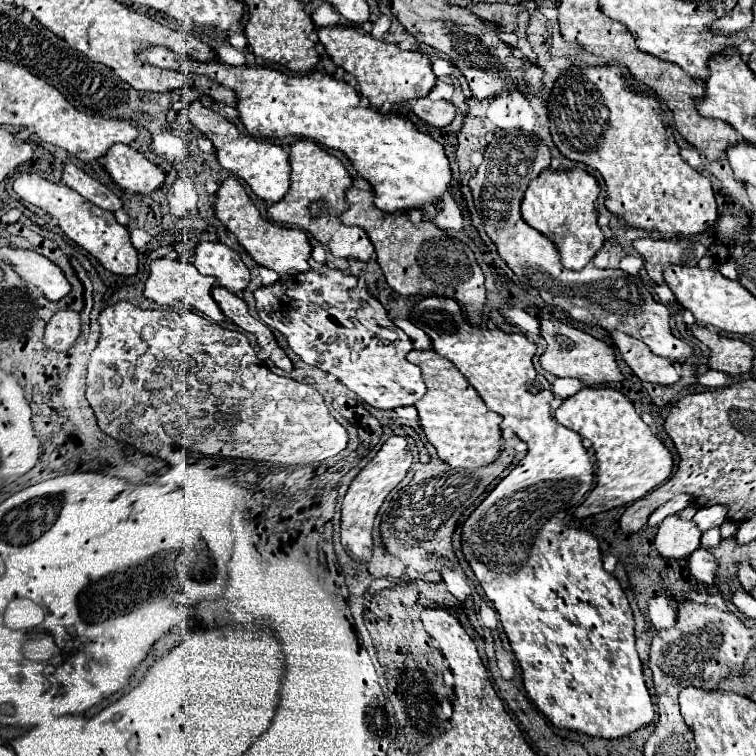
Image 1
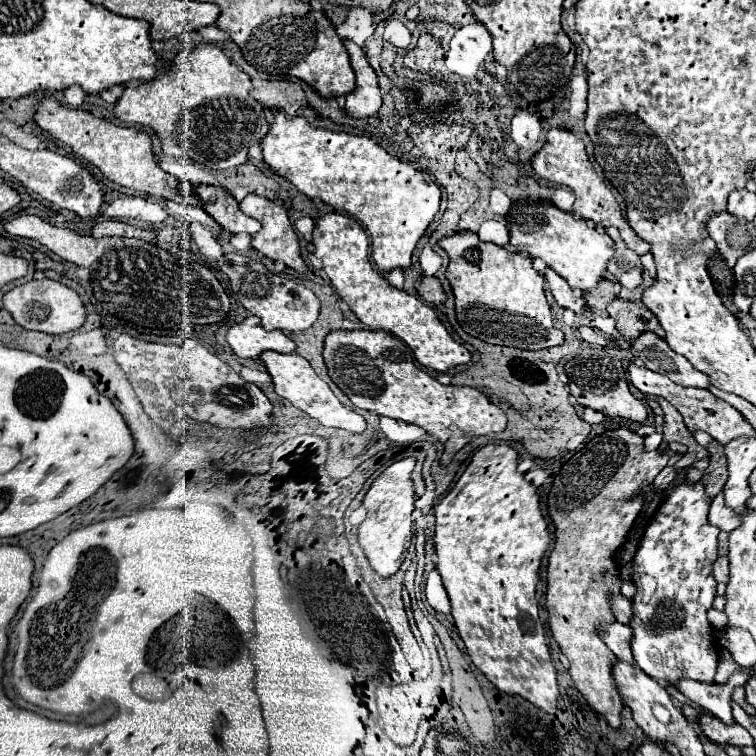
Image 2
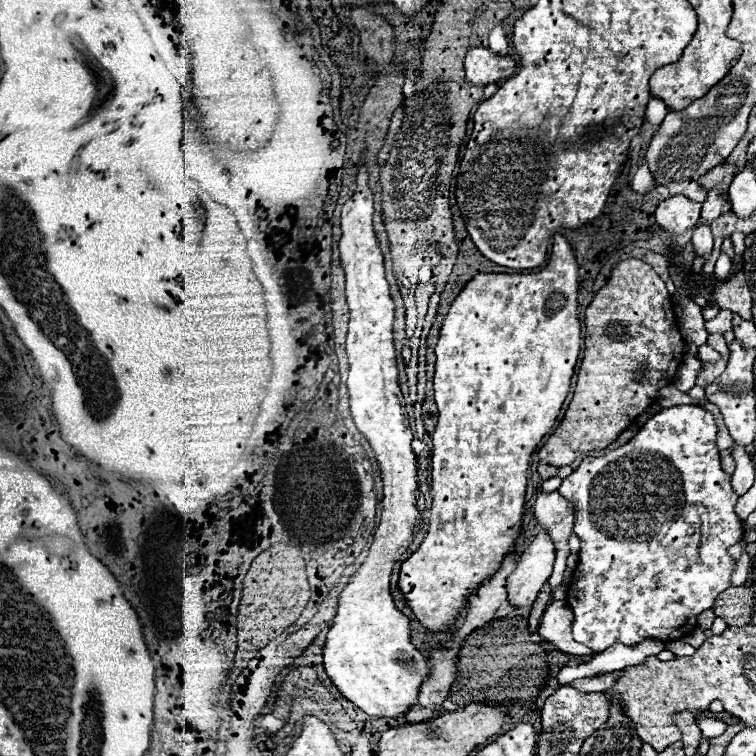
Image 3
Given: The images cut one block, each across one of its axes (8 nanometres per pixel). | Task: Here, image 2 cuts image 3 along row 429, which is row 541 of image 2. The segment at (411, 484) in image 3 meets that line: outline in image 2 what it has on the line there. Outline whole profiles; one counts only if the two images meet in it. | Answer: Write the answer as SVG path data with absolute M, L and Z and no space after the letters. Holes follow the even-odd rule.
M404 458L400 462L394 462L388 466L370 486L366 492L362 506L368 510L364 522L358 526L358 544L364 550L370 566L380 576L388 578L398 572L400 564L404 562L404 552L410 546L412 538L412 510L414 510L414 486L412 486L412 470L414 470L414 458Z

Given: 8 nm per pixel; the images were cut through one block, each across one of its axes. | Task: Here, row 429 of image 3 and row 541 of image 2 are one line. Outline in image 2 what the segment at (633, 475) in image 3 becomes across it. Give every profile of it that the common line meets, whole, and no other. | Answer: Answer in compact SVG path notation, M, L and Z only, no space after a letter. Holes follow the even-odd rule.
M688 482L680 484L670 492L662 508L656 512L654 520L648 524L642 542L634 556L634 584L638 594L634 596L634 616L630 626L634 630L632 638L632 654L636 664L654 680L662 680L674 686L674 680L692 678L698 682L714 682L718 666L716 647L712 646L710 622L706 618L706 610L712 606L716 596L716 580L712 576L712 564L718 558L716 552L716 536L720 528L708 524L708 506L710 498L704 492L702 482L690 486Z

